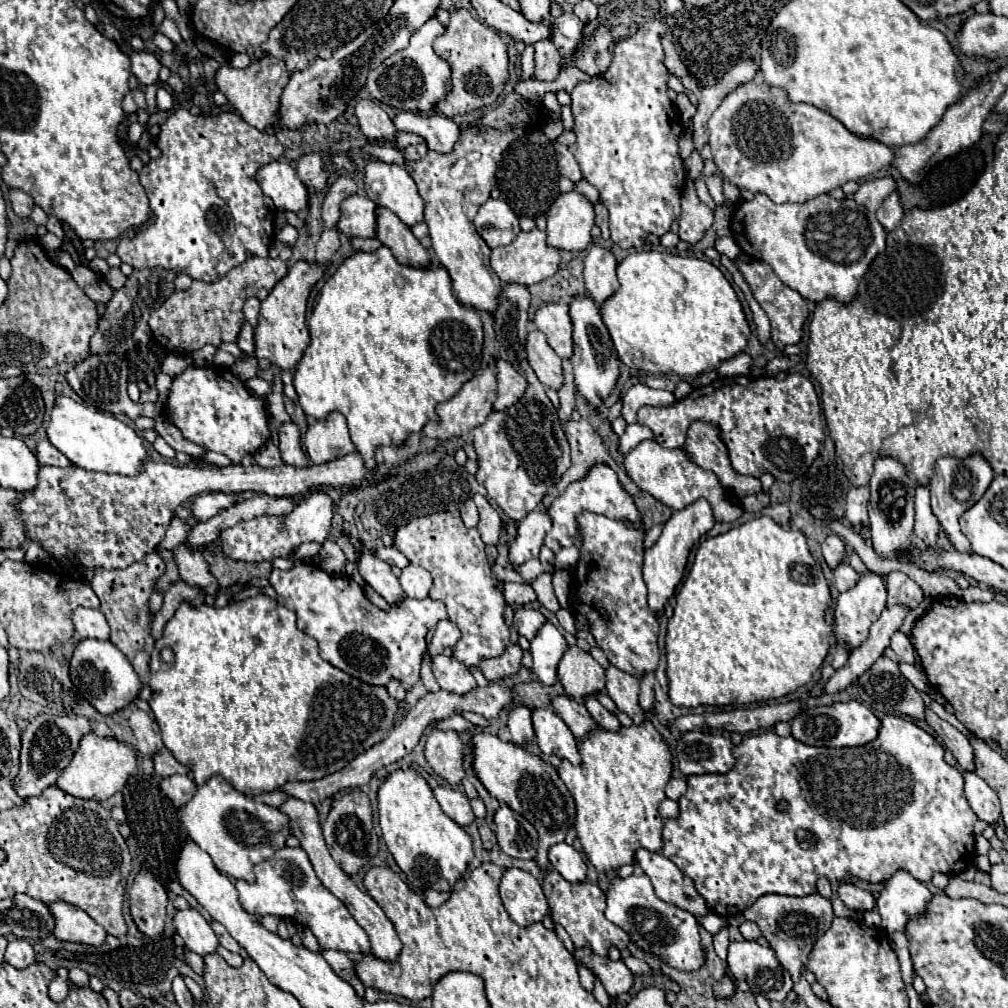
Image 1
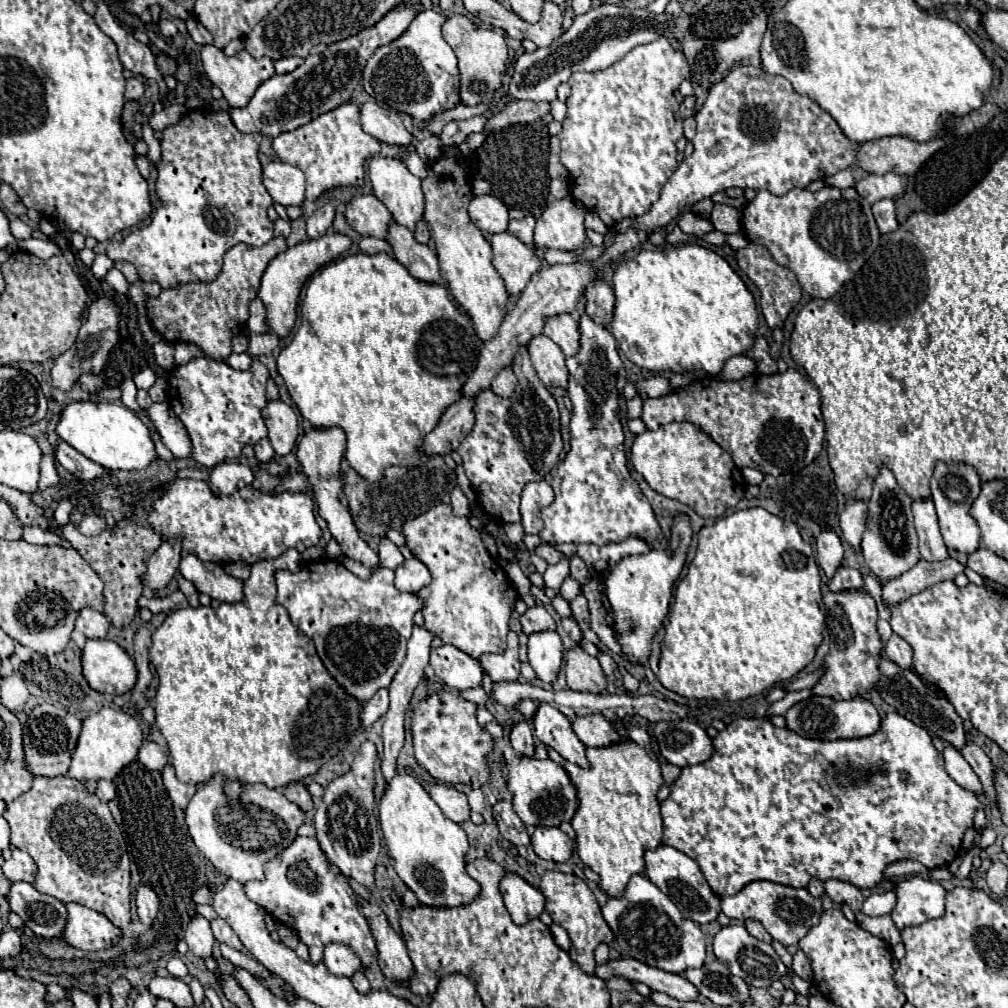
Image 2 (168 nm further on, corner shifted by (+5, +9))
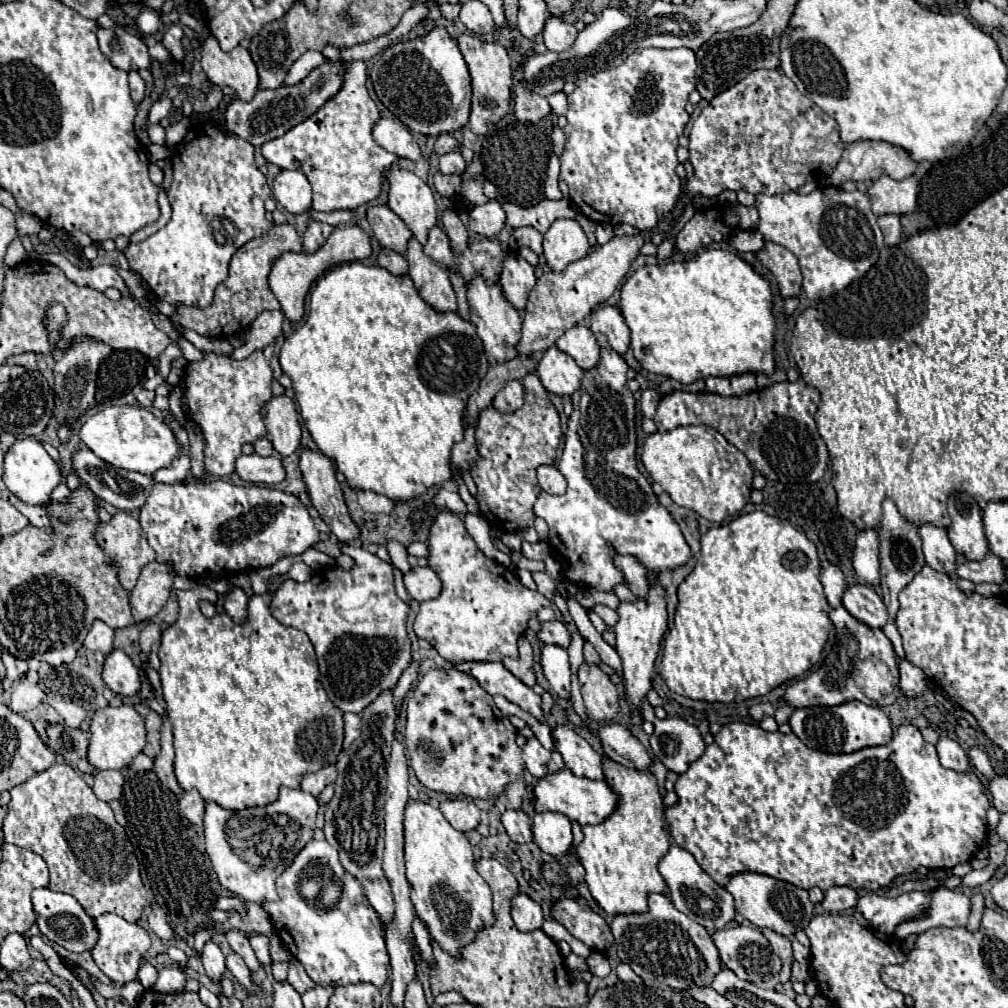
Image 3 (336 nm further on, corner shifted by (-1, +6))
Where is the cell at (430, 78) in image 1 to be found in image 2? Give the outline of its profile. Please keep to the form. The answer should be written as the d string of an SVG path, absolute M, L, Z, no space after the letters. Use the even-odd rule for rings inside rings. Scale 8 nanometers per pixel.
M433 9L421 11L401 37L371 55L363 69L363 89L377 103L385 103L417 121L429 121L437 113L455 107L459 103L459 69L453 49L441 35L443 23L445 15Z

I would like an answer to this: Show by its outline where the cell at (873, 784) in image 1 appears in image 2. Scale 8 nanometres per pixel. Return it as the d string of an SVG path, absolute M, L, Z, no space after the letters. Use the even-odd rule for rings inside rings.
M889 713L875 735L863 737L863 739L847 739L847 741L815 741L815 739L803 739L801 735L793 733L791 729L779 729L769 719L735 719L731 721L719 735L713 739L713 755L699 765L687 765L681 769L681 775L671 785L671 795L661 803L661 815L663 815L663 845L671 845L691 859L695 859L713 889L715 895L735 895L739 893L747 883L765 879L789 887L807 887L807 883L817 877L821 881L827 879L839 879L845 883L851 883L859 889L873 889L883 881L885 867L895 861L903 859L915 859L921 861L925 867L943 867L949 865L961 851L963 835L969 827L973 827L973 815L977 809L983 809L983 799L975 793L963 789L957 785L945 771L943 755L937 753L937 749L931 743L929 733L915 725L913 721L901 717L899 713Z

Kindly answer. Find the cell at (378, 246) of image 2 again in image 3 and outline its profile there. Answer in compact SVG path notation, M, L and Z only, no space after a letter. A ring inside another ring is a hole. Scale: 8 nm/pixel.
M381 248L379 256L377 256L377 264L387 268L393 274L405 274L407 272L407 260L405 256L389 250L389 248Z

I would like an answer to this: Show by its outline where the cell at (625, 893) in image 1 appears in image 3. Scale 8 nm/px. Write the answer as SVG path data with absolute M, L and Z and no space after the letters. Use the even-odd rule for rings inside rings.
M649 894L647 902L647 912L617 914L611 922L621 962L627 962L647 986L669 986L675 990L685 990L689 984L709 986L721 970L717 946L709 932L679 912L665 894Z

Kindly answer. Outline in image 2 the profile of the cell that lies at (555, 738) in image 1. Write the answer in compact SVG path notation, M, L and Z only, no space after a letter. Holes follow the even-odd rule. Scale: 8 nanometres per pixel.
M541 705L533 717L535 735L547 747L553 747L565 761L579 767L589 767L585 757L585 745L575 735L571 721L551 705Z

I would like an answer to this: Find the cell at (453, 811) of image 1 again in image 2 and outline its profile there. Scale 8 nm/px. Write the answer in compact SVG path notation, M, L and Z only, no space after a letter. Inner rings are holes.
M435 783L429 787L429 795L441 807L445 817L449 817L451 821L455 821L455 823L469 821L469 803L467 803L465 793L457 791L451 785Z

